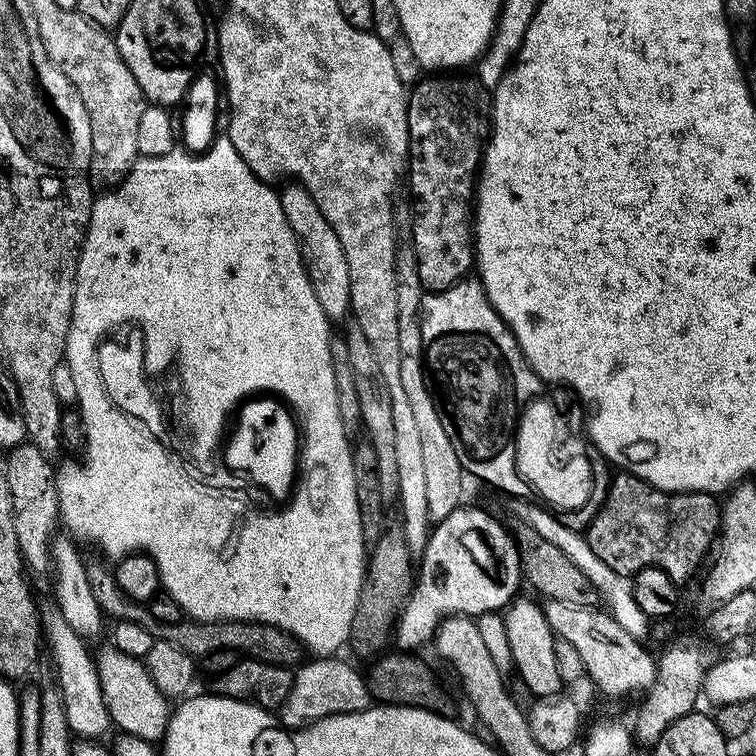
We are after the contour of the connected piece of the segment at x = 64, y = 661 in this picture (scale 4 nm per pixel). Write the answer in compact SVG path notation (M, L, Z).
M52 610L48 616L46 614L42 624L46 648L47 651L49 648L52 656L52 668L65 706L70 732L80 738L102 738L100 736L106 735L108 728L113 727L113 722L103 700L95 659L86 650L87 643L82 636L74 634L74 630L59 611Z

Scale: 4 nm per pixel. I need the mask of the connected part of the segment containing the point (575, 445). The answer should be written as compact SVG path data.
M540 398L529 401L521 411L520 420L516 428L516 468L528 482L534 492L538 492L551 507L562 508L561 511L577 510L584 505L593 487L592 464L588 456L584 456L584 446L578 440L570 440L568 426L560 422L557 408Z

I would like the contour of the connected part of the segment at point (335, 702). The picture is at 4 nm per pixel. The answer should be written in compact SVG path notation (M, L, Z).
M312 658L309 664L301 663L293 671L290 694L286 694L286 702L278 709L278 719L283 727L289 730L306 728L322 718L354 714L370 707L373 698L361 669L359 672L346 661L336 659L340 658Z

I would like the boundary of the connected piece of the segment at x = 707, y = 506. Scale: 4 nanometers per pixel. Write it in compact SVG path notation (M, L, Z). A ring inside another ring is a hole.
M617 471L611 477L605 501L594 514L586 529L590 550L618 575L629 578L644 568L660 568L670 579L683 582L696 572L700 559L713 547L720 526L717 497L710 492L667 492L647 484L631 472Z

